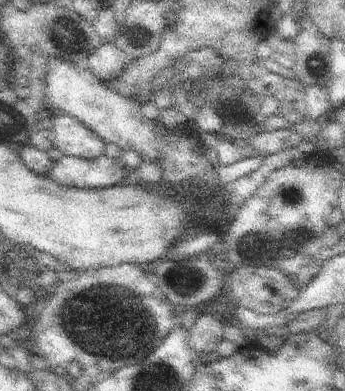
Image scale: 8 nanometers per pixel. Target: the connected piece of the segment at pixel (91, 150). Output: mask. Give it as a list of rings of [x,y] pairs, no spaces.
[[[61,114],[53,120],[53,146],[61,152],[61,156],[73,156],[81,160],[95,160],[105,156],[105,146],[95,132],[79,124],[73,116]]]

